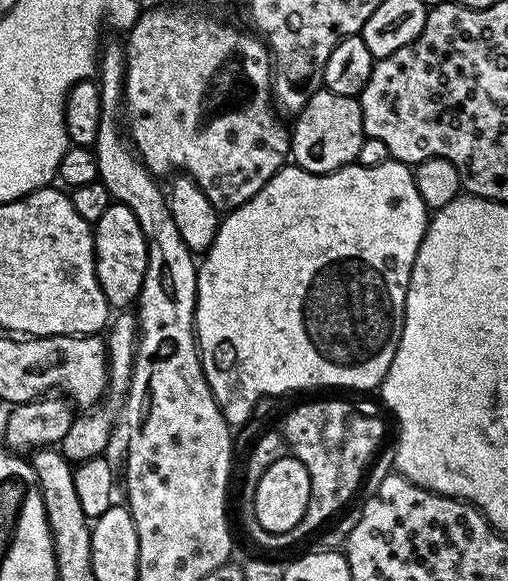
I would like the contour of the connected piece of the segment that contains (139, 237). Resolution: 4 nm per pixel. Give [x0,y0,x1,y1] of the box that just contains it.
[94,202,148,309]

